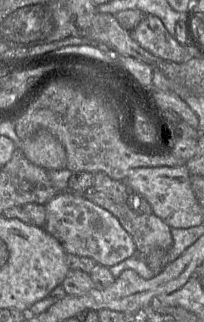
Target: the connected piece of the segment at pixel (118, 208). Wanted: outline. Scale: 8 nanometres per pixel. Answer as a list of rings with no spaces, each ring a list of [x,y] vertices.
[[[93,187],[88,189],[84,193],[76,193],[82,194],[85,198],[89,199],[93,203],[99,205],[100,207],[108,210],[112,215],[114,215],[122,225],[122,227],[129,233],[132,237],[136,247],[137,253],[140,256],[147,257],[151,251],[155,248],[162,248],[168,251],[172,244],[173,238],[171,234],[171,228],[167,225],[162,219],[157,217],[154,213],[152,214],[138,214],[134,212],[130,207],[126,204],[118,204],[114,202],[112,199],[96,191]]]

